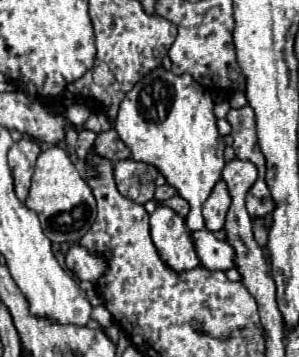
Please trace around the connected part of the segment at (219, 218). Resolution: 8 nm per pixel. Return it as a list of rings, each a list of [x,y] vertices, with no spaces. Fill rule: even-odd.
[[[217,183],[217,187],[213,189],[213,195],[209,195],[209,199],[203,203],[203,217],[205,217],[205,227],[209,231],[221,231],[225,225],[225,215],[229,209],[229,193],[225,183]]]

